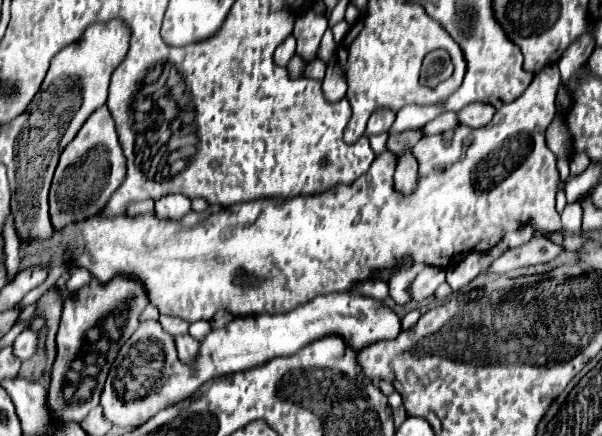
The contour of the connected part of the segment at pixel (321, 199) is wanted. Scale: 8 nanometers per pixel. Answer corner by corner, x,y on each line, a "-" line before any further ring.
556,64
544,66
534,74
532,84
522,96
514,100
514,106
500,108
488,126
478,130
458,126
442,134
424,136
411,150
418,162
418,184
412,194
402,194
394,188
392,172
396,162
390,152
382,152
374,158
370,170
350,186
336,184
312,196
296,196
292,200
260,198
228,208
210,206
204,212
190,210
180,220
164,220
158,218
156,212
138,214
134,218
108,218
98,212
82,222
54,230
46,240
28,240
28,244
22,244
20,270
36,264
58,264
62,258
68,258
72,268
86,268
100,284
110,282
116,274
128,276
144,286
150,304
154,304
160,314
196,322
210,320
220,308
228,310
232,316
290,312
320,294
350,292
354,284
372,280
376,272
400,268
408,258
412,264
424,262
428,266
446,268
454,258
466,256
474,248
486,252
496,246
508,230
516,230
522,224
530,224
536,230
562,232
554,200
557,192
564,189
564,183
556,170
554,154
544,144
544,132
556,112
558,86
560,72

